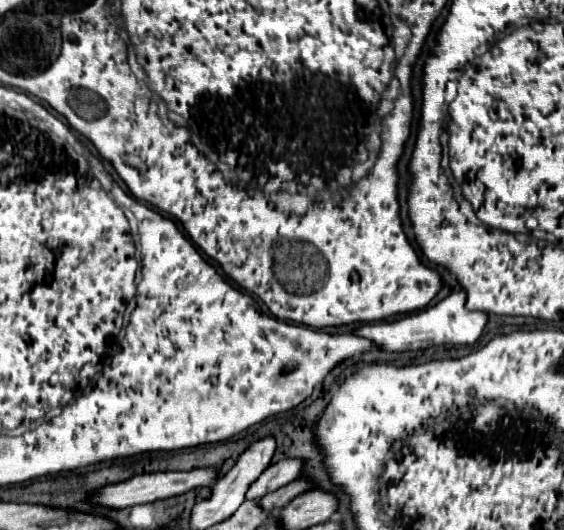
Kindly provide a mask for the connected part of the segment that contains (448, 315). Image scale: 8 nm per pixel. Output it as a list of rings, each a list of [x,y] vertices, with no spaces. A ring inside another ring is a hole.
[[[454,291],[446,299],[438,301],[432,307],[426,307],[418,313],[406,315],[406,317],[402,317],[398,321],[390,321],[390,323],[360,325],[352,333],[376,343],[376,347],[380,347],[380,351],[416,351],[416,349],[426,349],[432,345],[448,345],[448,343],[450,345],[472,345],[480,339],[488,319],[484,313],[468,311],[464,307],[464,297],[466,297],[464,291]]]

